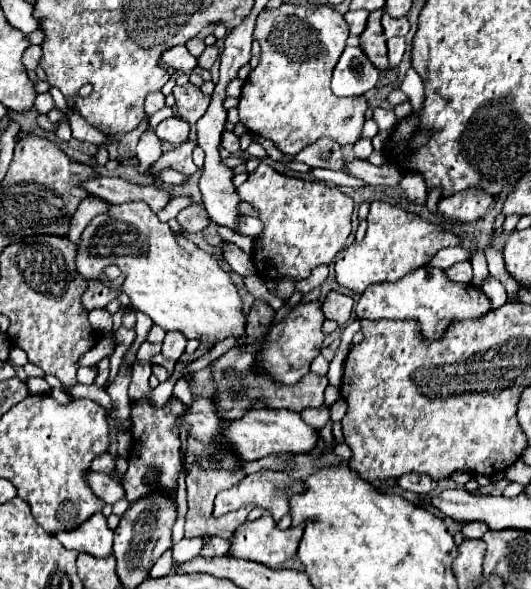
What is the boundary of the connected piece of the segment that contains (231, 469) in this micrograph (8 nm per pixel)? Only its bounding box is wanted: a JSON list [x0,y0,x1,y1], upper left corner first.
[184,438,254,538]

